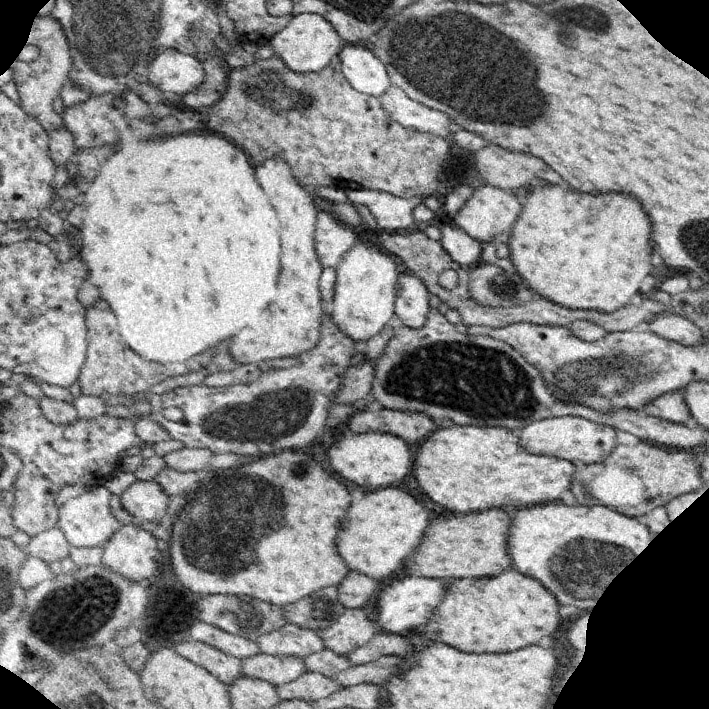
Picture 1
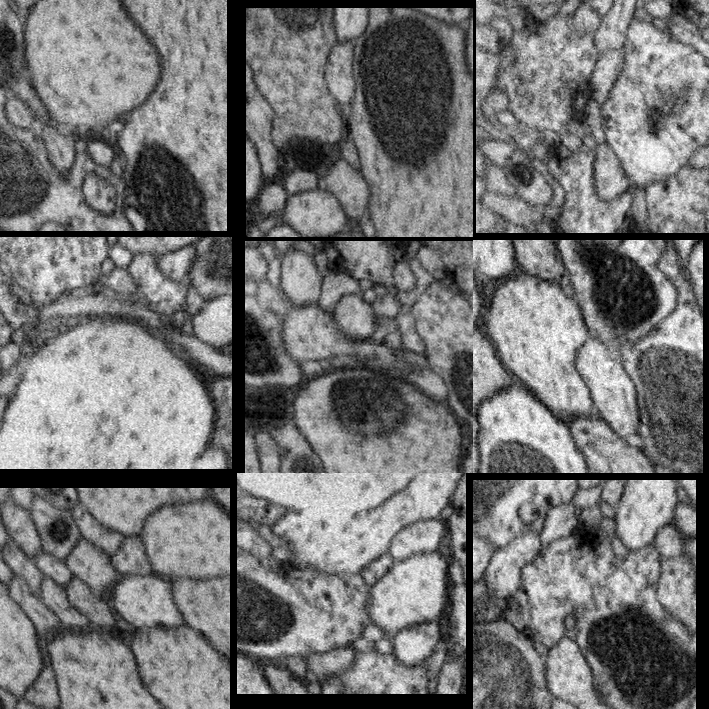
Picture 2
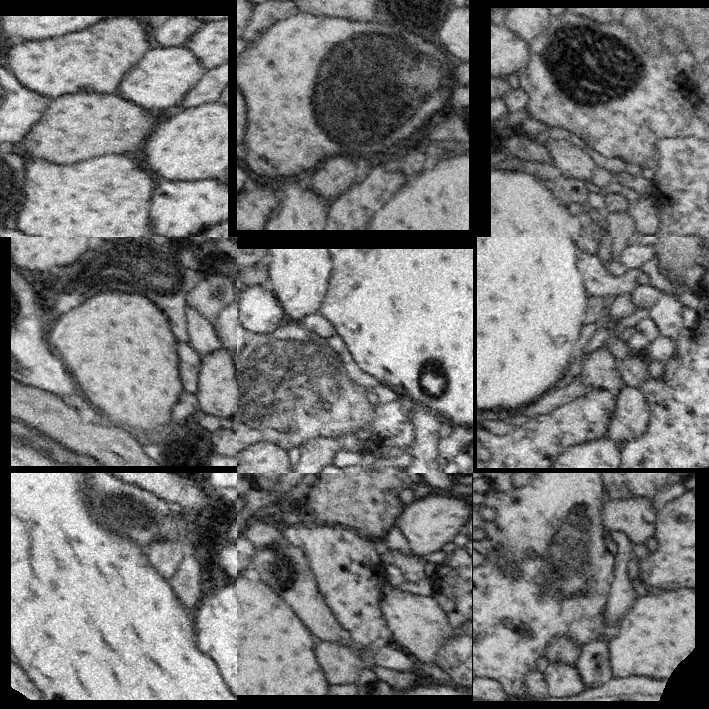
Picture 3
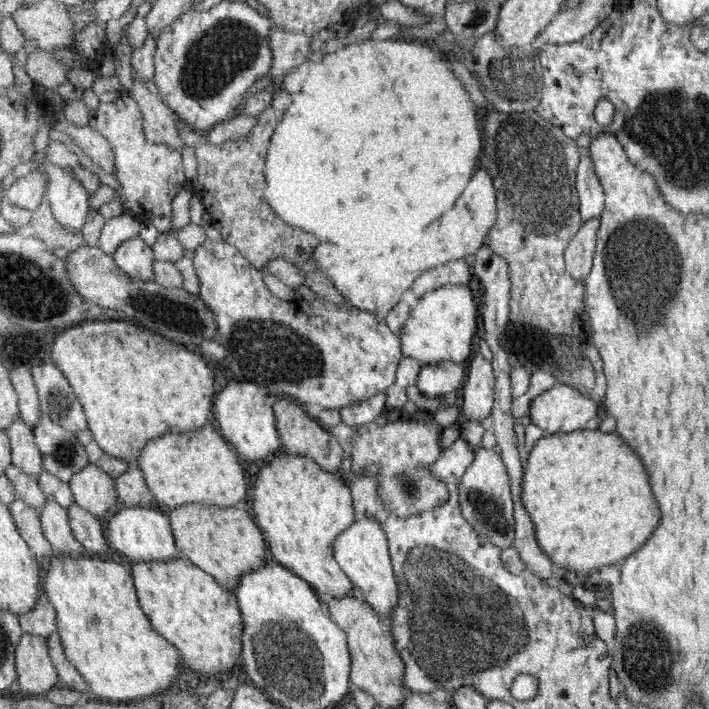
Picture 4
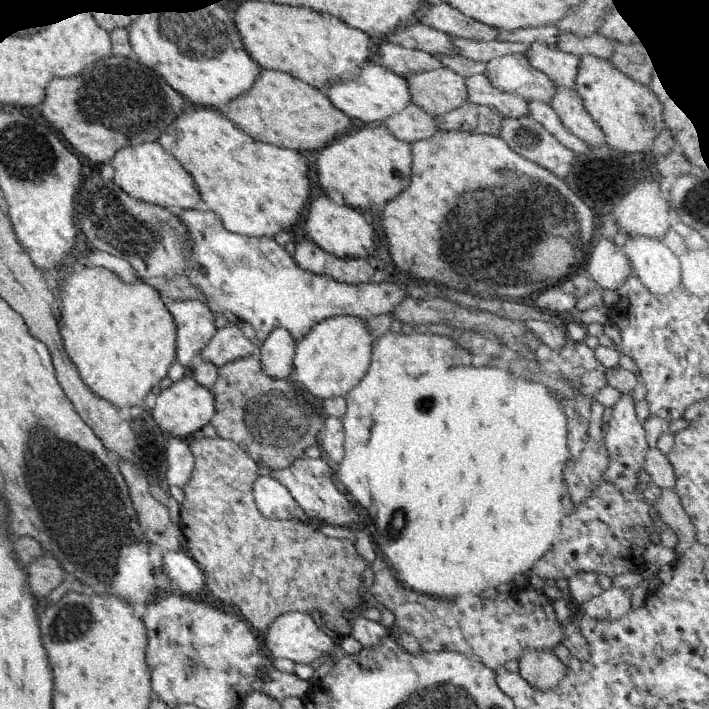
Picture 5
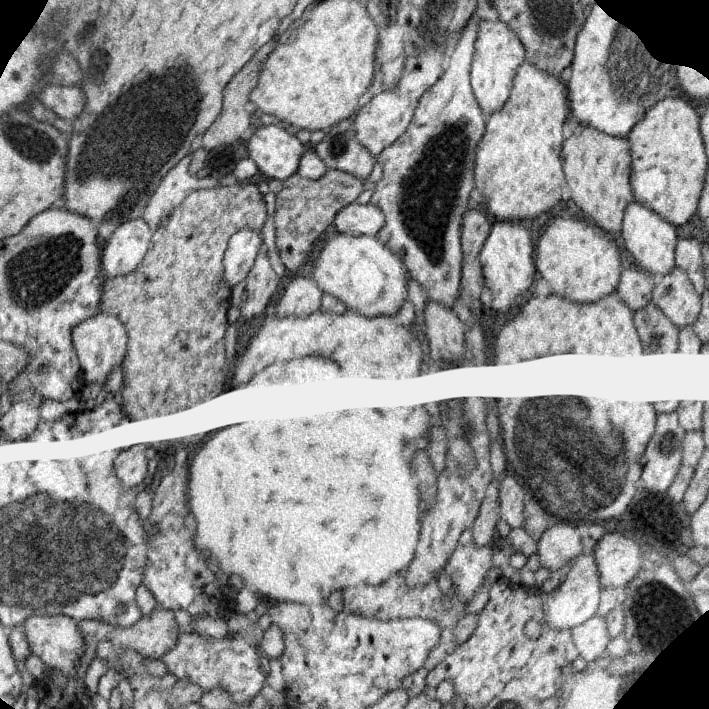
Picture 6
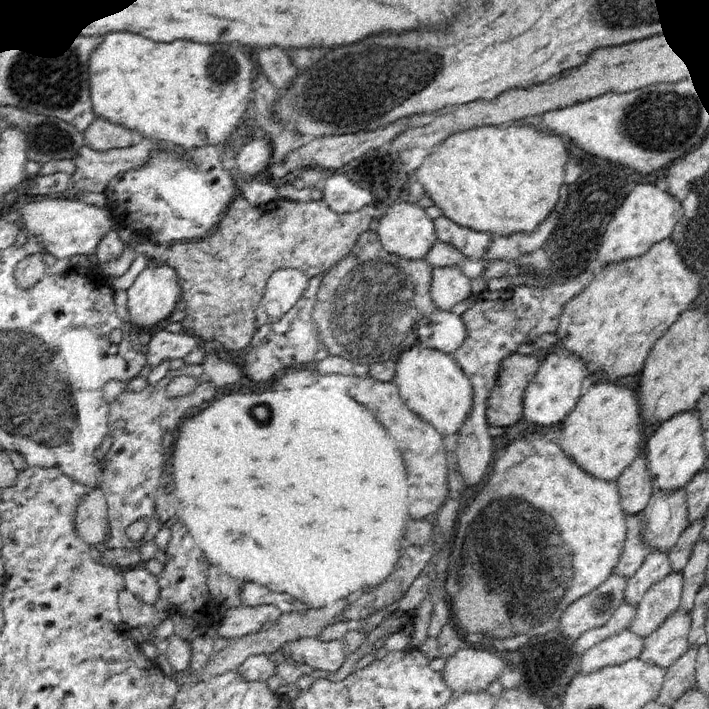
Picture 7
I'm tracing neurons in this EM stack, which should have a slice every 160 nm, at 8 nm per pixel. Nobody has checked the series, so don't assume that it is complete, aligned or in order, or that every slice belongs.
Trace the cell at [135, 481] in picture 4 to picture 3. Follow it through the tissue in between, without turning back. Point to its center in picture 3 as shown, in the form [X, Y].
[210, 87]

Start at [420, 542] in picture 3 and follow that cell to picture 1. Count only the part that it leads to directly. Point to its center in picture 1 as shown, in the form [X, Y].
[309, 41]

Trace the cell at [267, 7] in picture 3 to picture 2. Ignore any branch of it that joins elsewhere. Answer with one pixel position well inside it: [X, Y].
[109, 541]

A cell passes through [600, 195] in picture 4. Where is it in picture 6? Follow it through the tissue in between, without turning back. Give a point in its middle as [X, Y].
[121, 250]

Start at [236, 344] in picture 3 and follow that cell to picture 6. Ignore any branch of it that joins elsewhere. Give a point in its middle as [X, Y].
[339, 147]

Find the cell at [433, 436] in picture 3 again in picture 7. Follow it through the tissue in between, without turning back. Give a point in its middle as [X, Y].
[162, 345]

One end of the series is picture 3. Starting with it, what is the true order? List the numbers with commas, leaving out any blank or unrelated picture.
3, 7, 5, 6, 1, 2, 4

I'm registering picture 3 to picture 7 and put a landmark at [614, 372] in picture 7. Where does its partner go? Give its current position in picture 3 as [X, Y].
[162, 170]

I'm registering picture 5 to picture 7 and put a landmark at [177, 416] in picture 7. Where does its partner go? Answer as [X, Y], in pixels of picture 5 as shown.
[423, 585]

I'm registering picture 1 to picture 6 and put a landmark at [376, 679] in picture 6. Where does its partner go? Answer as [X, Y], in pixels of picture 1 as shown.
[21, 340]

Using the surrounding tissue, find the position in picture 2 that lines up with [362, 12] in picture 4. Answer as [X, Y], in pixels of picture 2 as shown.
[98, 281]

